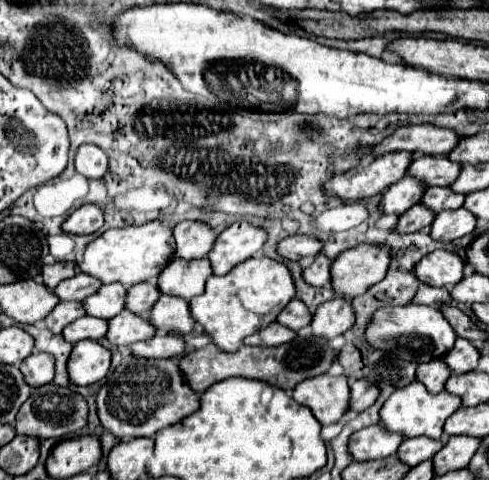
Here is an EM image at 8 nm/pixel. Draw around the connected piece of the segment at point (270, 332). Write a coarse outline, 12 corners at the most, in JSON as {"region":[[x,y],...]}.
{"region":[[277,321],[245,339],[247,345],[277,347],[295,337]]}

